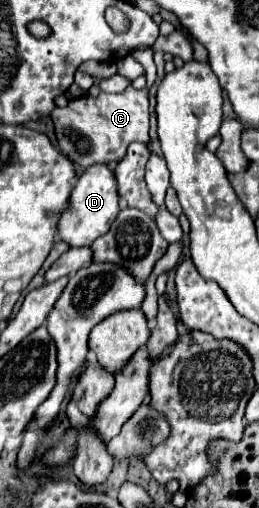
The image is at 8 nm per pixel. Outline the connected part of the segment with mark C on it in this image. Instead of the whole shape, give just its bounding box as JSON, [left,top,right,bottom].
[52,85,148,169]

